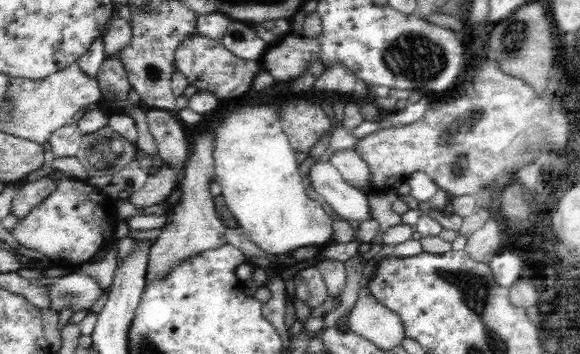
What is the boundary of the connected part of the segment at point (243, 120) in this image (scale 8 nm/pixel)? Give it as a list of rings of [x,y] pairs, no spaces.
[[[275,104],[251,108],[251,112],[248,112],[247,108],[227,110],[223,116],[219,116],[219,120],[215,120],[215,144],[212,155],[215,165],[214,182],[221,186],[225,206],[238,226],[241,226],[246,236],[261,250],[289,258],[290,252],[295,249],[315,245],[324,247],[330,244],[333,220],[325,214],[319,202],[313,202],[313,199],[305,194],[302,167],[295,157],[295,149],[283,131],[280,116],[277,116],[279,112],[280,105]]]

